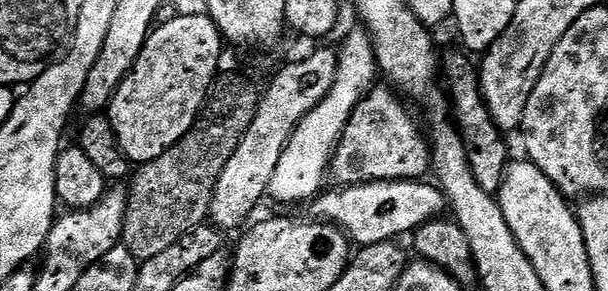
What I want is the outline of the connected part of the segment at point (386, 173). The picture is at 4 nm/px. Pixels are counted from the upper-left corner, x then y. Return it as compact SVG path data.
M373 85L352 110L336 145L336 152L332 155L330 174L340 181L337 183L341 187L358 186L365 182L420 180L432 166L429 139L420 131L411 112L404 107L405 99L395 89L380 85Z

